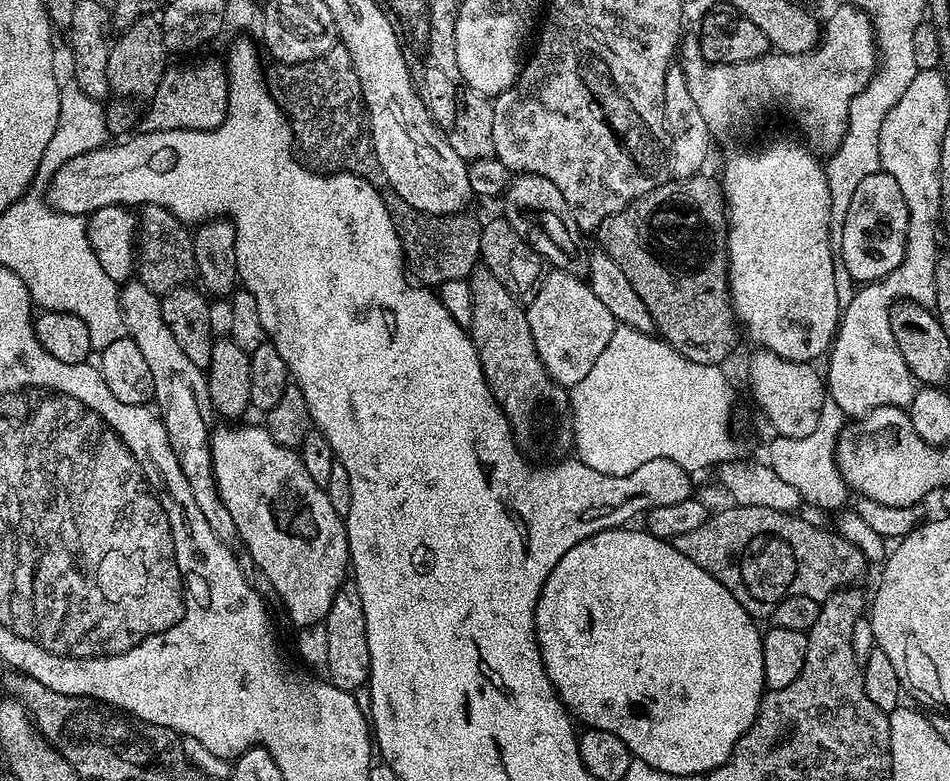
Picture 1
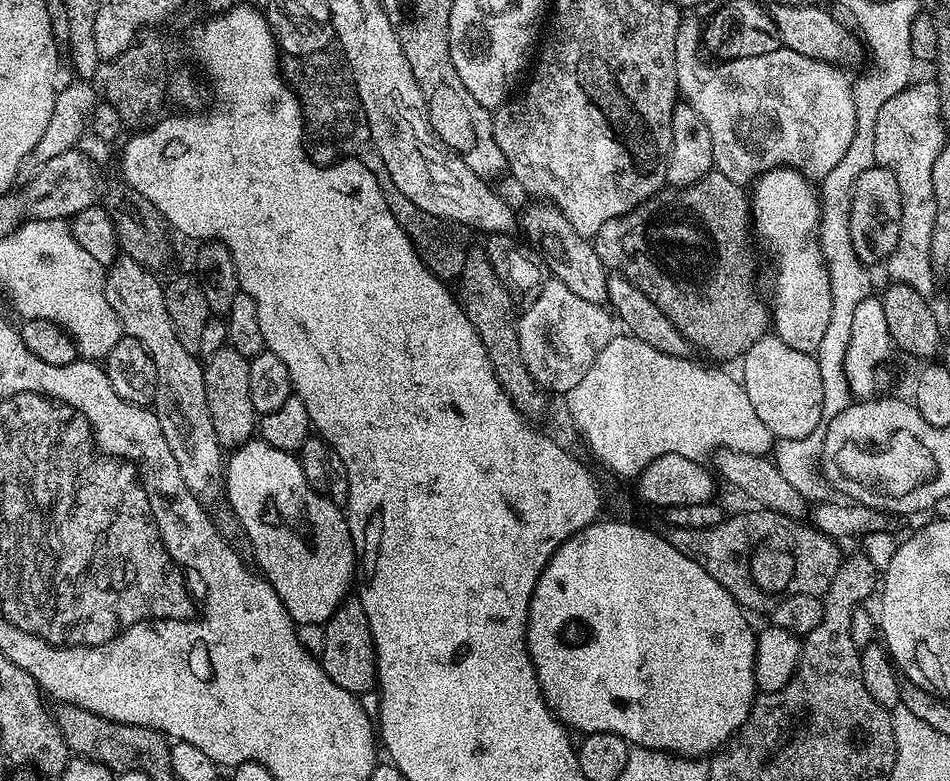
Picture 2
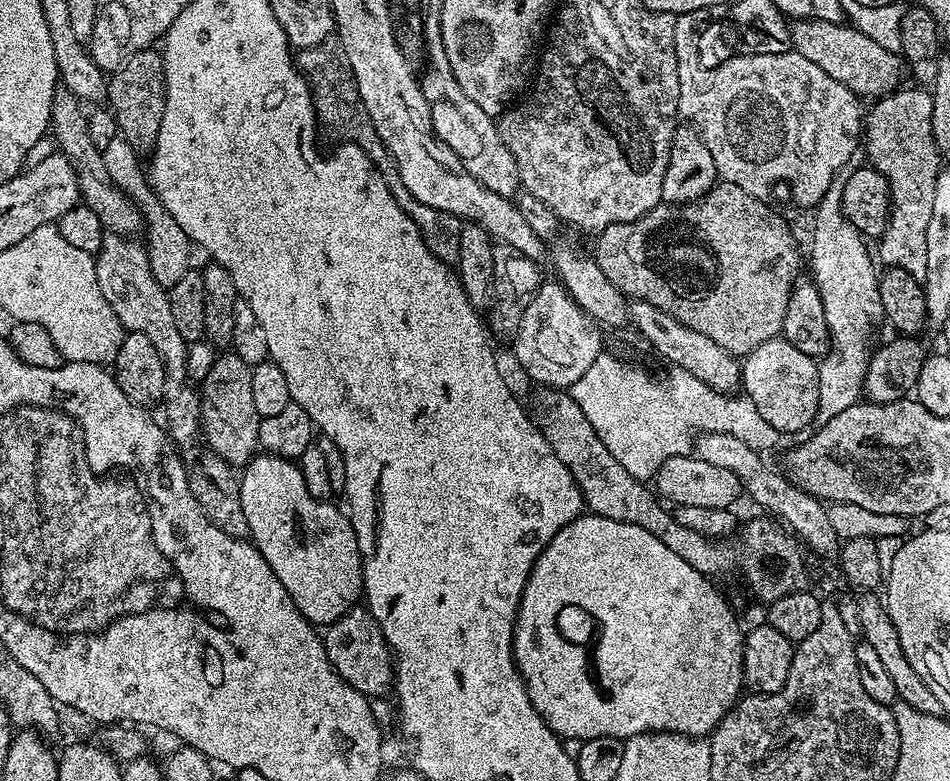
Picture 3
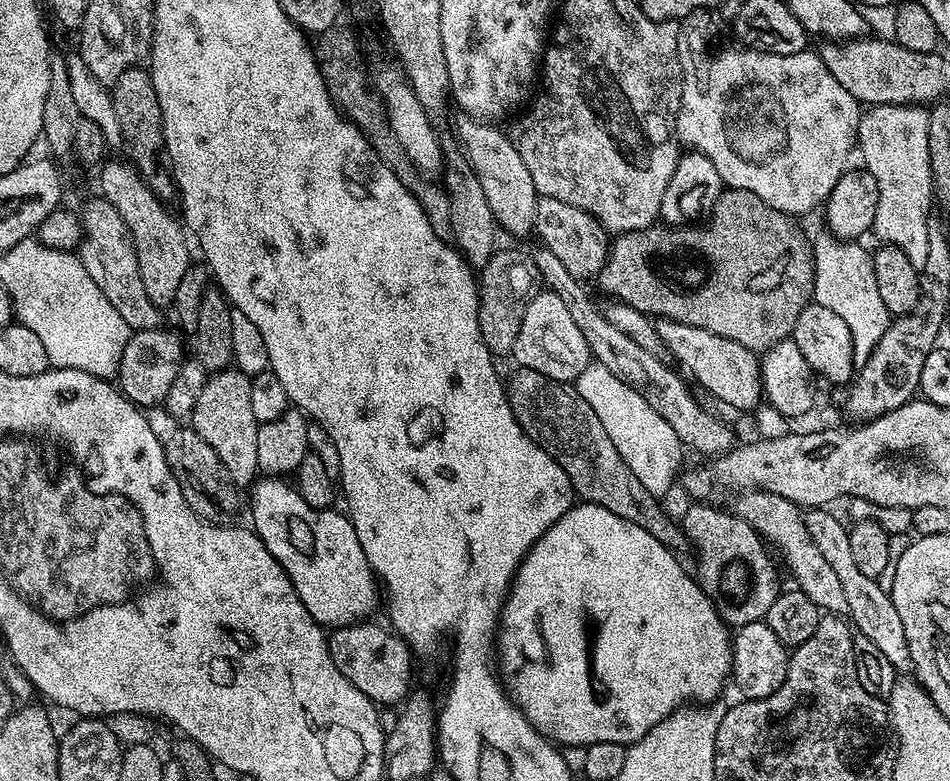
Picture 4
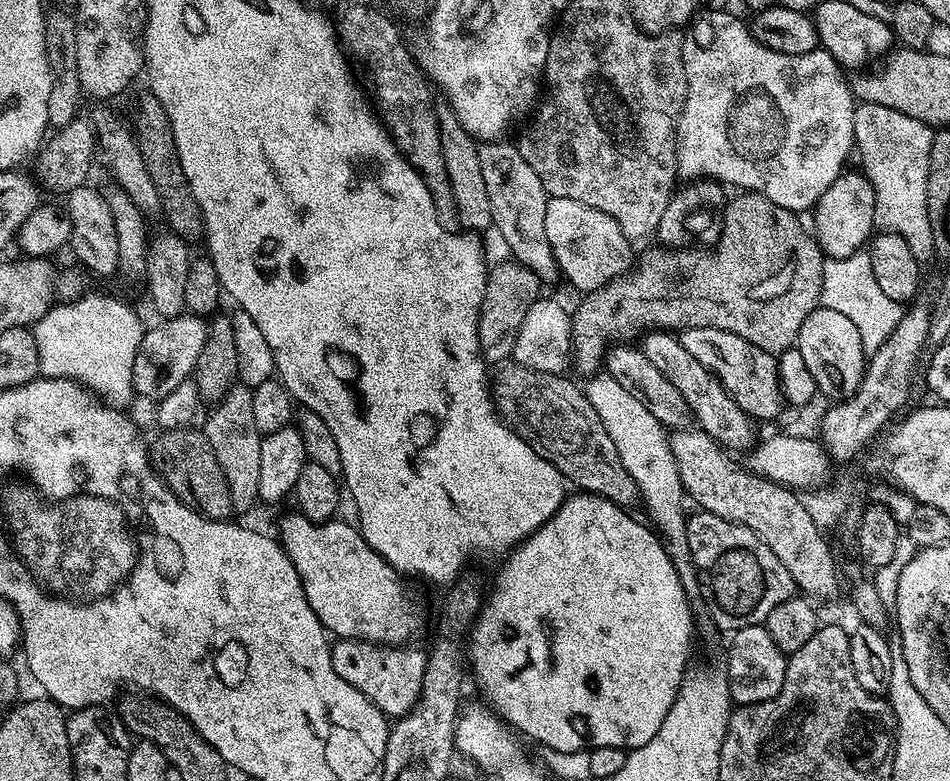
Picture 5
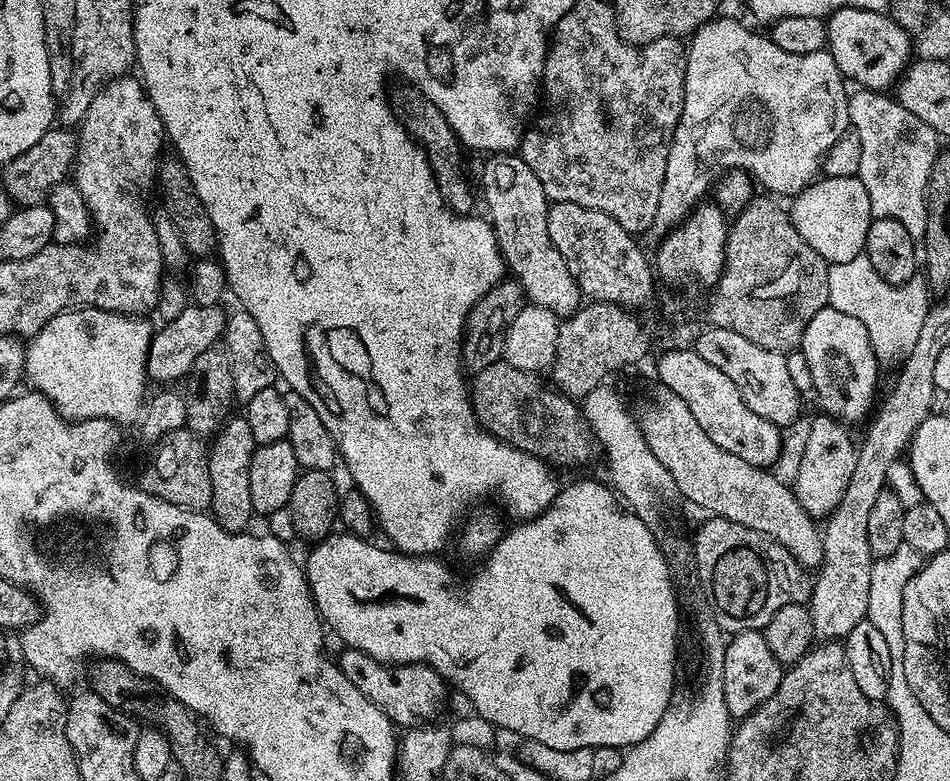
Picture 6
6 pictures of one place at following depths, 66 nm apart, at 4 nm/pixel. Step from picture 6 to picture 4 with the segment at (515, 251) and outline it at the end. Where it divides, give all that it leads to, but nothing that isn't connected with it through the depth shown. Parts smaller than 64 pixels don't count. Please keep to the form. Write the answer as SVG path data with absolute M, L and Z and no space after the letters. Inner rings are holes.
M468 122L458 128L458 147L468 160L468 167L482 182L482 191L486 193L486 202L494 214L497 225L516 236L524 236L533 231L535 222L535 204L538 197L530 172L507 135L504 136L488 122Z

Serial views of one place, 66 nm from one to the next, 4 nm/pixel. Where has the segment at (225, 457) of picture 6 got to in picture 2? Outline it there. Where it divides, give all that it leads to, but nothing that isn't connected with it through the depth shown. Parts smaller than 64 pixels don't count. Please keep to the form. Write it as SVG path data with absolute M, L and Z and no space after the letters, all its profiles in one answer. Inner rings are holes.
M227 344L207 357L204 365L207 408L210 410L215 436L225 449L240 447L253 437L258 426L258 417L250 397L249 357L239 354L238 350Z

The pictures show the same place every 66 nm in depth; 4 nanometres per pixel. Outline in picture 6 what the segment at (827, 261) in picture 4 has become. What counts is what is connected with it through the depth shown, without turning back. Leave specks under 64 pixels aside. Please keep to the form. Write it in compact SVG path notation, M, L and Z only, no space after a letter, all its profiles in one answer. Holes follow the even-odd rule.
M861 254L858 258L850 258L850 262L831 265L828 270L828 281L829 305L834 310L842 310L842 314L850 314L850 318L858 318L858 322L866 326L866 334L870 334L870 346L881 365L892 363L895 365L897 361L907 356L910 350L914 350L914 342L918 342L918 333L922 331L922 322L926 322L926 314L930 307L930 299L928 300L930 289L923 279L910 279L903 286L886 282L878 278L874 266L870 266L870 258Z

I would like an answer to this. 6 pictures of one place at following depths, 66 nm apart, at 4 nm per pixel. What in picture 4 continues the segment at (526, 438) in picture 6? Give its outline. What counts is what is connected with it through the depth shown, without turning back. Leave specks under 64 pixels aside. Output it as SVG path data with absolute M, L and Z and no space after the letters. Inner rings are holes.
M517 367L515 371L506 380L510 410L514 410L514 418L524 433L566 470L573 493L581 501L602 506L610 510L610 514L618 514L618 518L642 526L642 530L654 534L662 546L673 550L687 549L689 542L684 529L668 517L658 497L650 494L650 490L638 482L634 470L622 462L622 454L614 450L610 434L606 434L602 422L598 422L598 414L590 410L590 402L583 400L567 383L551 380L529 368Z

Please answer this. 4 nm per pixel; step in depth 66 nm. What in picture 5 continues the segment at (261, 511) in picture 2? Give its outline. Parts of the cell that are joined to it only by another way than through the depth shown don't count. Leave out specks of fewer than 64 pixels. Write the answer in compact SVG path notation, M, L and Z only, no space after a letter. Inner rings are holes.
M292 510L289 516L280 520L278 539L285 552L288 553L294 570L298 570L298 578L302 582L302 590L306 590L306 602L310 602L310 610L318 614L322 626L333 637L342 640L369 640L375 644L404 646L408 640L424 624L424 612L418 601L412 597L407 588L405 577L394 571L377 552L362 538L359 527L355 523L347 524L341 518L333 518L316 524L306 518L299 510Z

